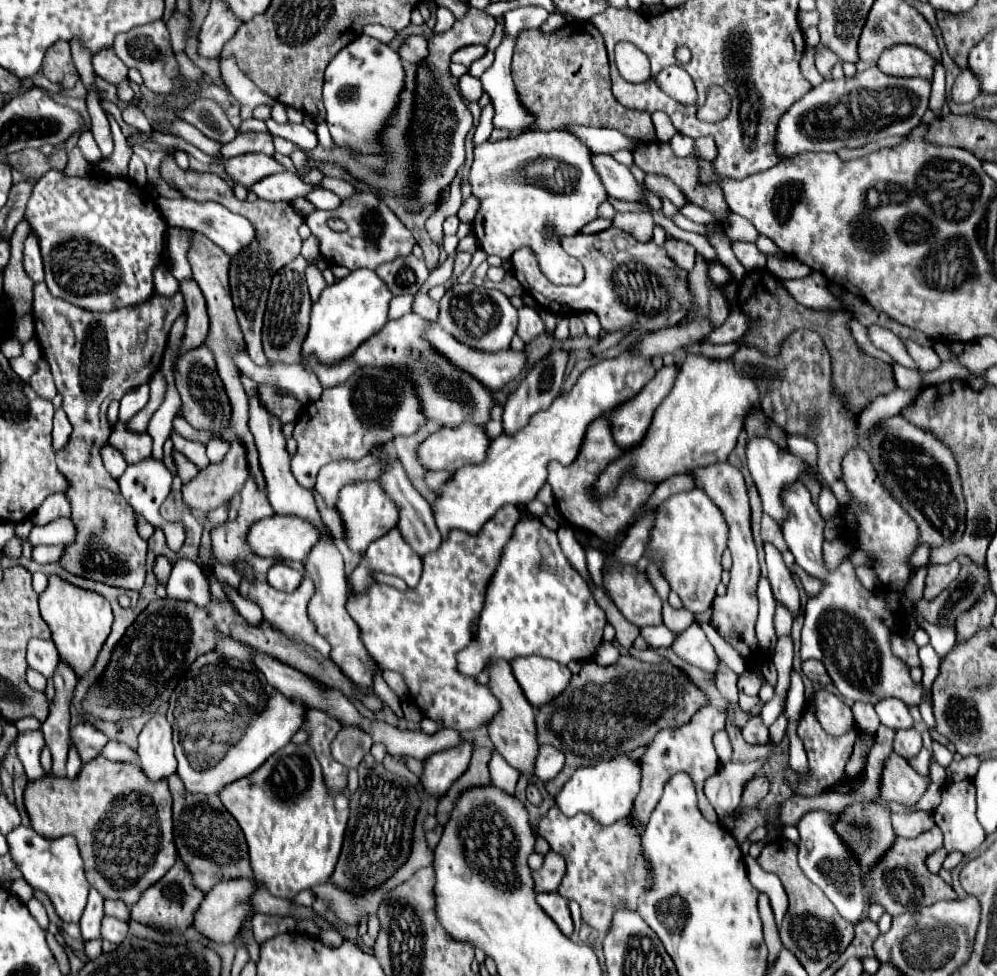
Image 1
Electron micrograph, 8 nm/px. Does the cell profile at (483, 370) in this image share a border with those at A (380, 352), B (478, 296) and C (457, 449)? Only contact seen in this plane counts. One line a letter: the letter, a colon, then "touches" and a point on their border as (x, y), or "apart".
A: touches (449, 364)
B: touches (466, 345)
C: apart

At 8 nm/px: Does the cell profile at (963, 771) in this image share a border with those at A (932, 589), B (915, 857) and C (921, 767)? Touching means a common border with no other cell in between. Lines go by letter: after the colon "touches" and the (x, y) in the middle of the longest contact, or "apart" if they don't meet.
A: apart
B: apart
C: apart

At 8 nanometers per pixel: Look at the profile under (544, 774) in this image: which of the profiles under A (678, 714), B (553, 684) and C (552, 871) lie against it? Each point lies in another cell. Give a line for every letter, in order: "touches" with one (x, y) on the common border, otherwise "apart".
A: touches (560, 752)
B: apart
C: apart

